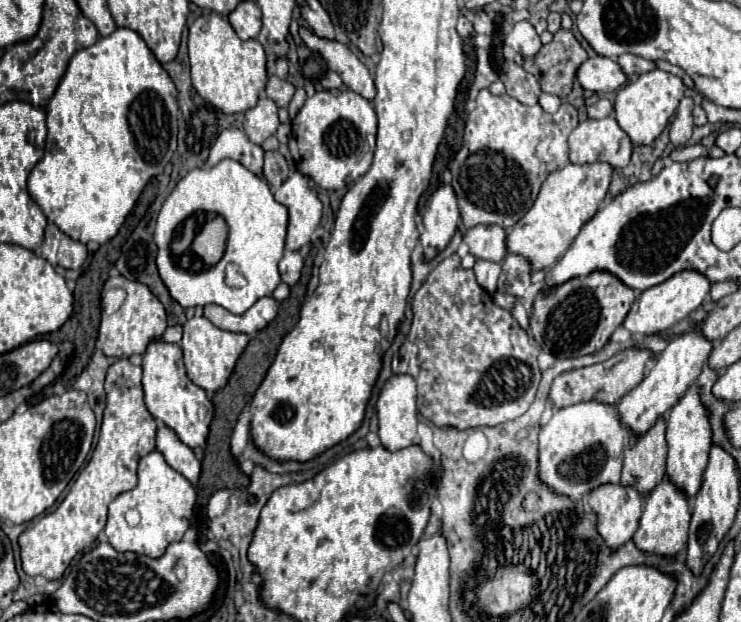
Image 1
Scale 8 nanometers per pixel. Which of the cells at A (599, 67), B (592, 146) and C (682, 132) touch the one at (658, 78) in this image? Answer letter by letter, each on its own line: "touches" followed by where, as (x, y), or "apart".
A: touches (621, 86)
B: touches (622, 129)
C: touches (676, 111)

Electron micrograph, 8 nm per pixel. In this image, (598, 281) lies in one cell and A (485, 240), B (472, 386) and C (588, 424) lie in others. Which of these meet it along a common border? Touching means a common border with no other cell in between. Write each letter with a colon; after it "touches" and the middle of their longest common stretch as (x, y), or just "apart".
A: apart
B: touches (534, 343)
C: apart

